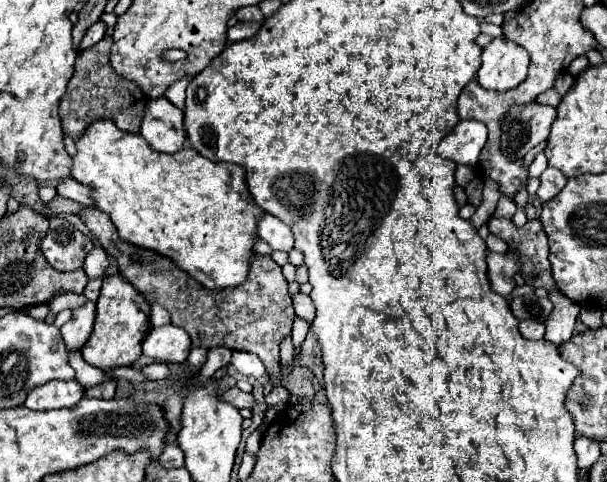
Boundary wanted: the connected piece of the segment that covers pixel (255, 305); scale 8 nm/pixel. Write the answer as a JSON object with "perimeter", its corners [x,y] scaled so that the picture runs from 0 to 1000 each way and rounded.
{"perimeter":[[[145,432],[132,444],[138,465],[161,494],[165,510],[185,527],[198,552],[198,568],[247,627],[264,631],[283,656],[283,672],[303,680],[313,693],[316,722],[356,722],[372,718],[379,726],[402,726],[422,734],[438,768],[445,772],[448,813],[438,822],[438,838],[451,842],[458,834],[474,830],[474,809],[461,801],[461,714],[481,689],[484,672],[484,639],[474,606],[474,585],[465,573],[465,556],[445,535],[432,527],[412,531],[412,564],[399,589],[389,598],[369,602],[339,602],[323,585],[313,568],[306,568],[287,539],[257,527],[254,519],[237,519],[231,510],[217,510],[191,485],[181,452],[165,444],[158,432]]]}

